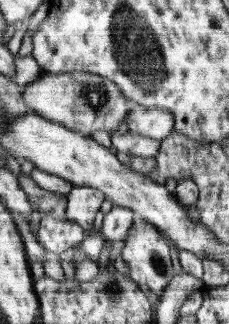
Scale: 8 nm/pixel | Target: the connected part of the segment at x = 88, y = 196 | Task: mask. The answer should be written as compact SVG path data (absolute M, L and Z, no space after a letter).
M89 186L72 187L67 194L67 207L65 218L68 221L78 223L84 230L84 234L94 235L101 231L88 232L94 222L96 212L105 200L105 194L97 188Z

